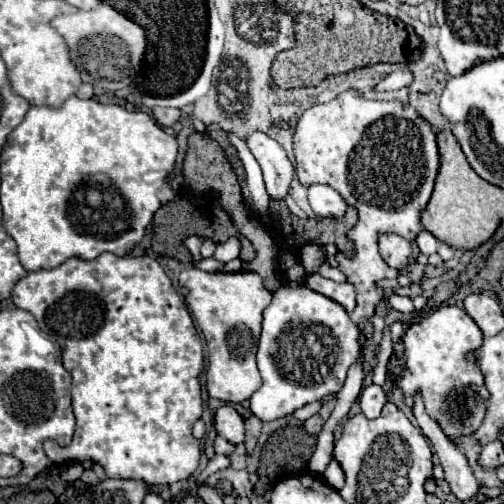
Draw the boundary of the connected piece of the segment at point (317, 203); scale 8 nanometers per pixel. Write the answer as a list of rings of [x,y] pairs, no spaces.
[[[311,185],[309,187],[309,205],[319,217],[333,217],[333,215],[343,215],[347,211],[347,203],[333,191],[331,187],[325,185]]]

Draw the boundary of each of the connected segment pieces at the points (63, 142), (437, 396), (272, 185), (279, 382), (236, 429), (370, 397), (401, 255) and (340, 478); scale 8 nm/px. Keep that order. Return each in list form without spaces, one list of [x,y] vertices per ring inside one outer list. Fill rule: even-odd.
[[[69,97],[61,107],[31,107],[23,119],[23,123],[19,127],[13,129],[13,133],[7,137],[3,155],[1,155],[1,205],[3,205],[3,227],[5,231],[13,237],[13,241],[17,243],[17,251],[19,251],[19,261],[27,271],[41,271],[41,269],[55,269],[61,263],[65,263],[69,257],[79,257],[83,261],[93,261],[97,259],[101,253],[109,251],[115,255],[127,255],[135,245],[141,243],[143,235],[145,235],[145,227],[151,223],[155,211],[161,207],[159,199],[157,199],[157,189],[167,181],[167,175],[173,171],[175,167],[175,157],[177,157],[177,141],[173,135],[165,133],[157,121],[143,113],[143,111],[127,111],[125,107],[119,105],[103,105],[99,101],[93,99],[77,99],[77,97]],[[93,187],[101,189],[101,197],[85,197],[83,191],[91,191]]]
[[[441,305],[429,311],[403,335],[407,363],[397,385],[403,389],[409,407],[413,405],[413,391],[421,391],[427,413],[439,421],[447,437],[471,435],[481,425],[481,415],[485,415],[483,401],[489,393],[485,391],[481,371],[473,363],[465,363],[467,351],[477,351],[481,343],[483,335],[477,323],[455,305]]]
[[[255,131],[245,137],[247,147],[251,149],[253,157],[261,165],[263,179],[267,191],[273,199],[281,199],[287,195],[289,183],[293,179],[293,165],[285,153],[285,149],[267,133]]]
[[[279,287],[263,311],[257,367],[263,385],[249,397],[249,411],[261,421],[285,417],[327,393],[337,393],[349,365],[359,361],[359,331],[347,311],[309,287]]]
[[[223,405],[215,413],[215,429],[221,437],[225,437],[229,443],[239,445],[245,439],[245,427],[243,427],[243,417],[231,407]]]
[[[369,385],[367,389],[363,389],[359,399],[359,407],[367,419],[375,419],[385,403],[387,403],[385,391],[379,385]]]
[[[381,235],[379,253],[389,267],[405,269],[411,255],[411,243],[407,239],[401,239],[399,235]]]
[[[335,459],[327,465],[327,469],[325,469],[325,473],[323,473],[323,479],[325,479],[335,491],[339,491],[339,489],[343,487],[343,483],[345,483],[345,475],[343,475],[341,465],[339,465]]]

